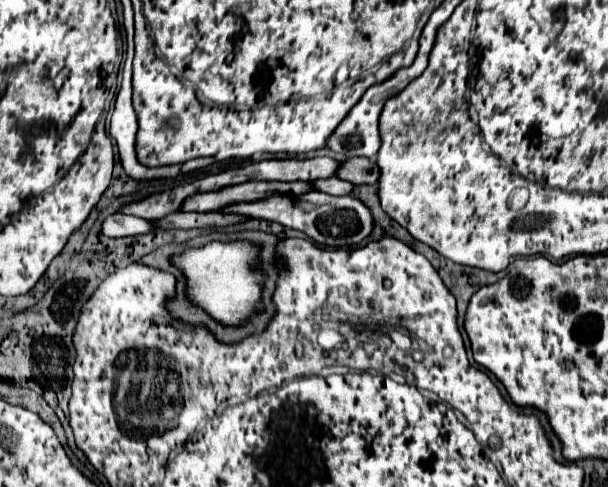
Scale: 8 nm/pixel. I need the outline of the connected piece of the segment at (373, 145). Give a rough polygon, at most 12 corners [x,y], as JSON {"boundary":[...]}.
{"boundary":[[437,30],[421,34],[413,66],[371,86],[349,112],[329,150],[375,158],[379,114],[389,98],[425,72]]}

